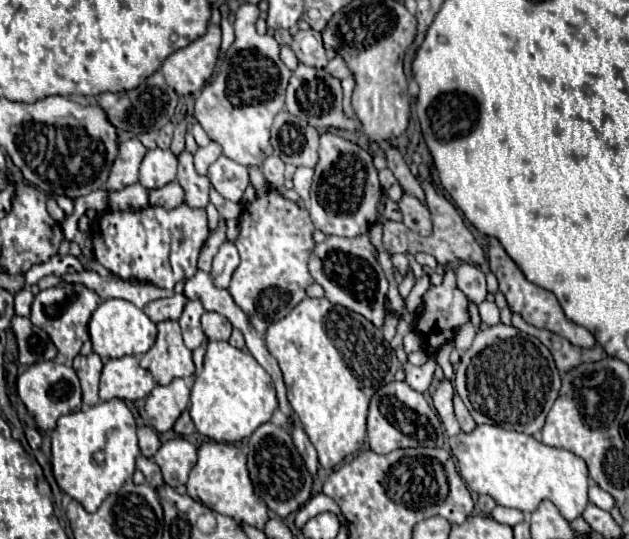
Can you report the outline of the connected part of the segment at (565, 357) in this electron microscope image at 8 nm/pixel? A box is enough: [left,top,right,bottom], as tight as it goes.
[512,314,604,372]

